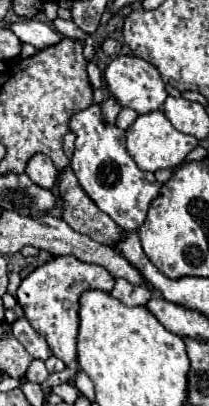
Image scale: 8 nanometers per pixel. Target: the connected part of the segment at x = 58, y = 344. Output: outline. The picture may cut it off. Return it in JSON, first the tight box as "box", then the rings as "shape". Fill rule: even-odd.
{"box":[17,257,113,365],"shape":[[[55,257],[43,267],[37,267],[27,279],[21,281],[17,291],[17,301],[25,311],[25,317],[39,335],[45,337],[55,357],[65,365],[71,365],[77,359],[77,331],[79,331],[79,295],[83,291],[99,289],[109,293],[113,287],[113,277],[107,269],[99,265],[89,265],[77,257]]]}

